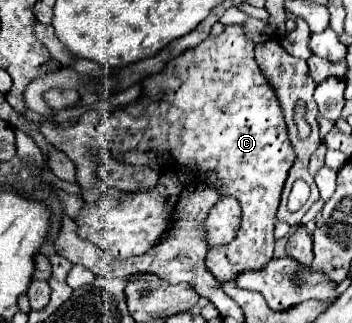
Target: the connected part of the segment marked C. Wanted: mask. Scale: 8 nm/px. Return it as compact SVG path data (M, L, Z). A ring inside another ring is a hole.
M242 24L226 26L222 34L208 36L196 48L190 48L172 62L168 62L162 72L144 78L140 96L134 102L126 104L124 108L114 110L104 122L100 110L86 110L74 126L60 128L49 122L37 124L48 142L70 156L70 160L76 165L77 182L84 188L86 188L86 178L94 174L96 167L92 152L102 149L103 146L109 146L115 158L128 151L152 151L158 156L168 154L170 164L174 162L176 168L194 166L196 168L194 174L206 178L206 182L218 190L220 198L224 196L236 198L242 208L240 228L236 238L230 244L208 248L206 254L206 266L216 280L220 282L234 280L240 270L258 270L260 266L266 266L266 262L272 258L276 242L274 222L280 204L280 194L296 154L288 140L288 130L274 88L260 72L254 60L254 42L246 36ZM220 168L226 168L226 176L220 172Z

